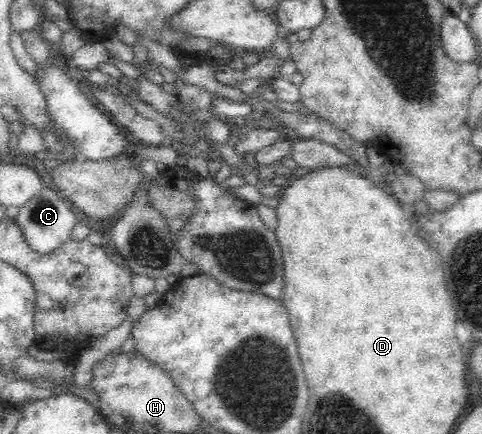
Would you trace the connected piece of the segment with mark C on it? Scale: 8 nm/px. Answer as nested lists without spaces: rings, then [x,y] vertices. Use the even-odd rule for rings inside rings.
[[[46,184],[32,199],[19,208],[16,222],[21,226],[25,239],[34,250],[38,250],[40,254],[46,253],[71,238],[71,232],[77,219],[70,207],[71,204],[64,197],[61,197],[59,190]]]

